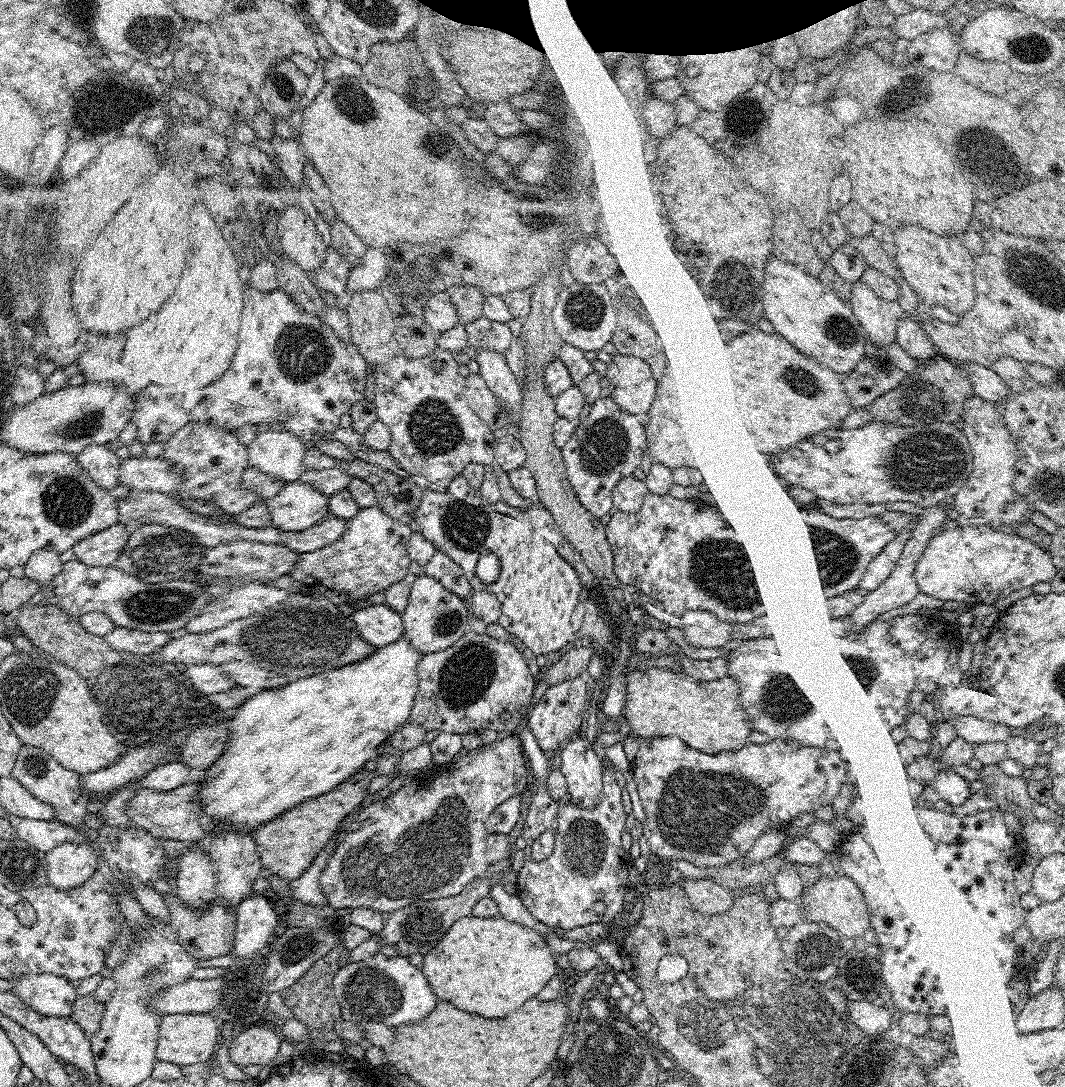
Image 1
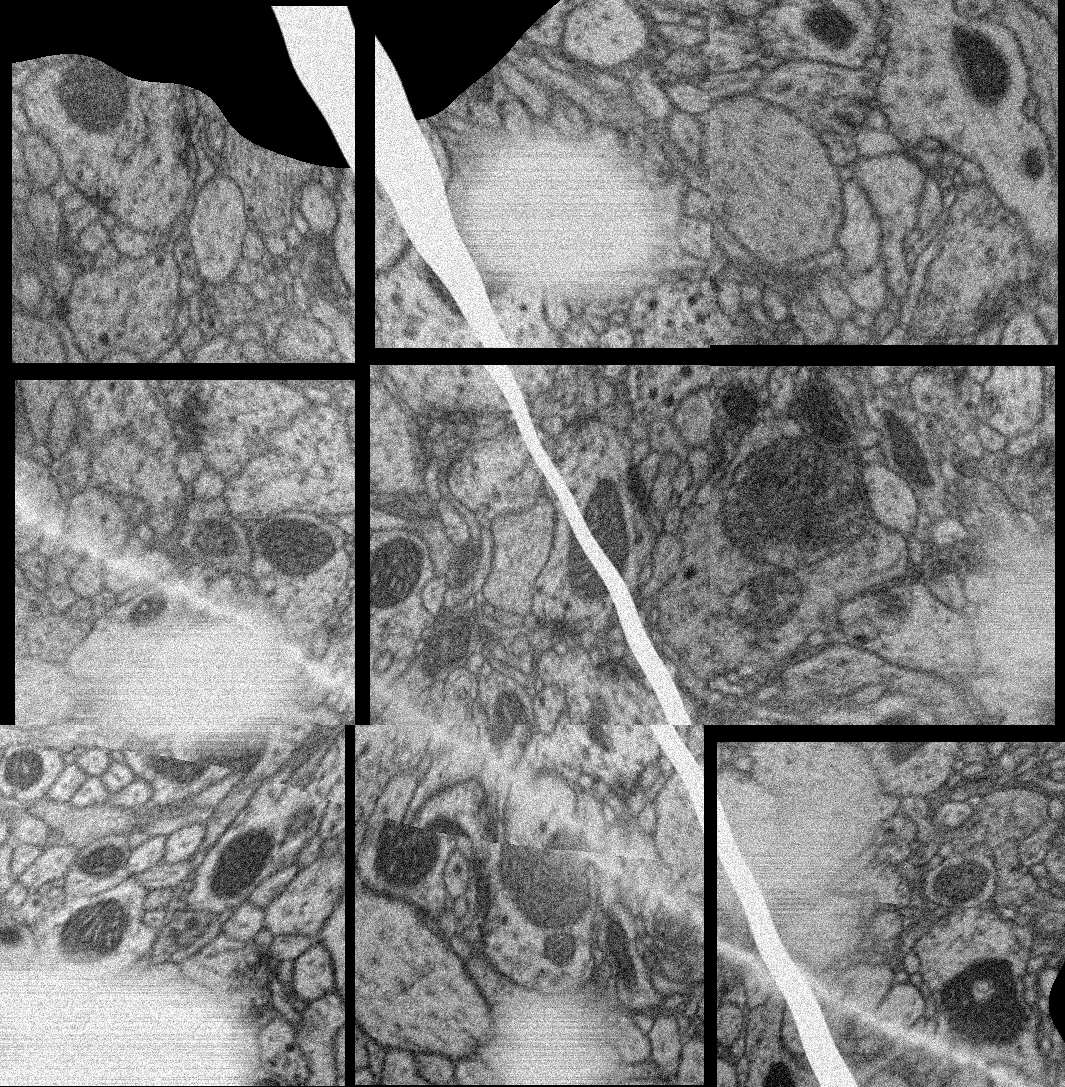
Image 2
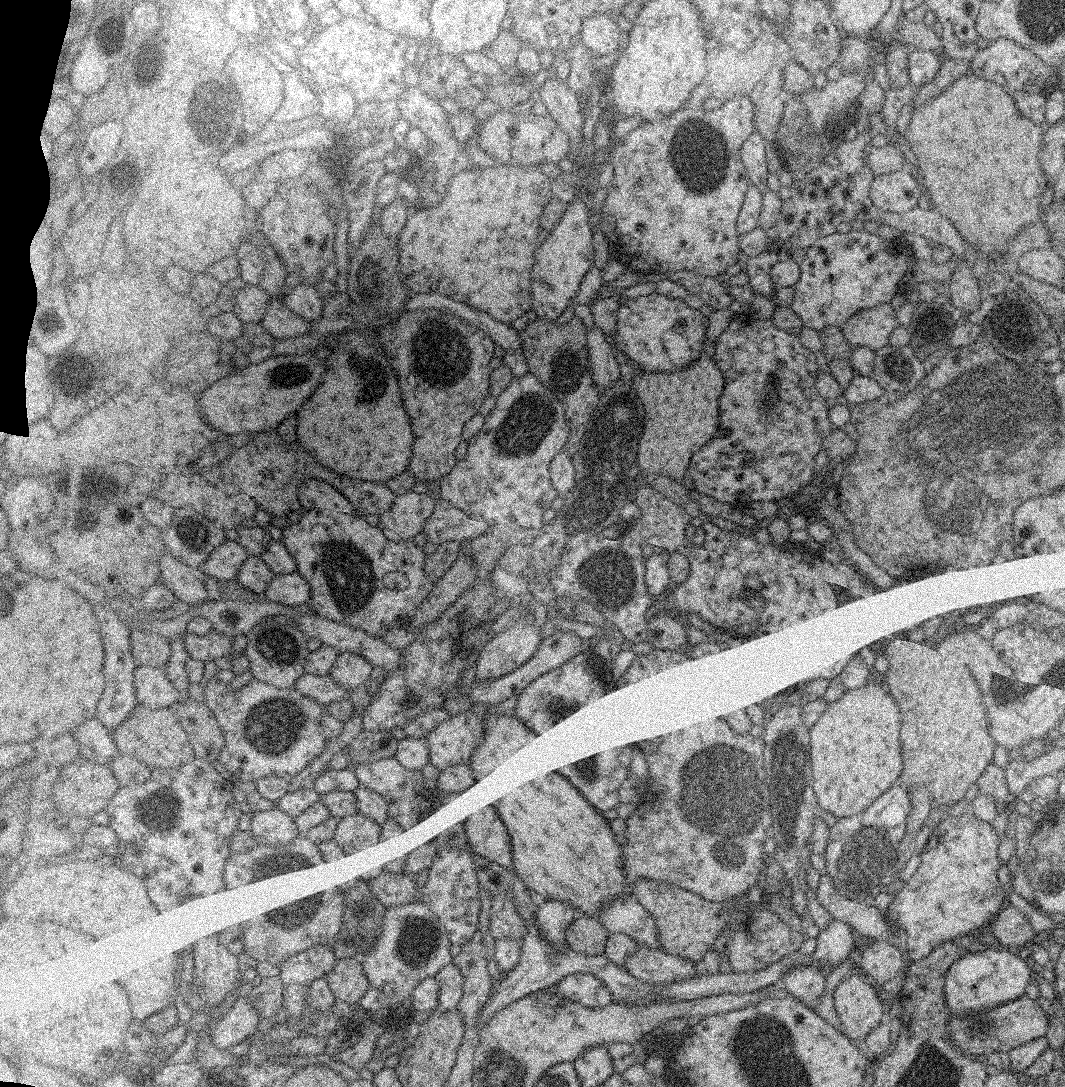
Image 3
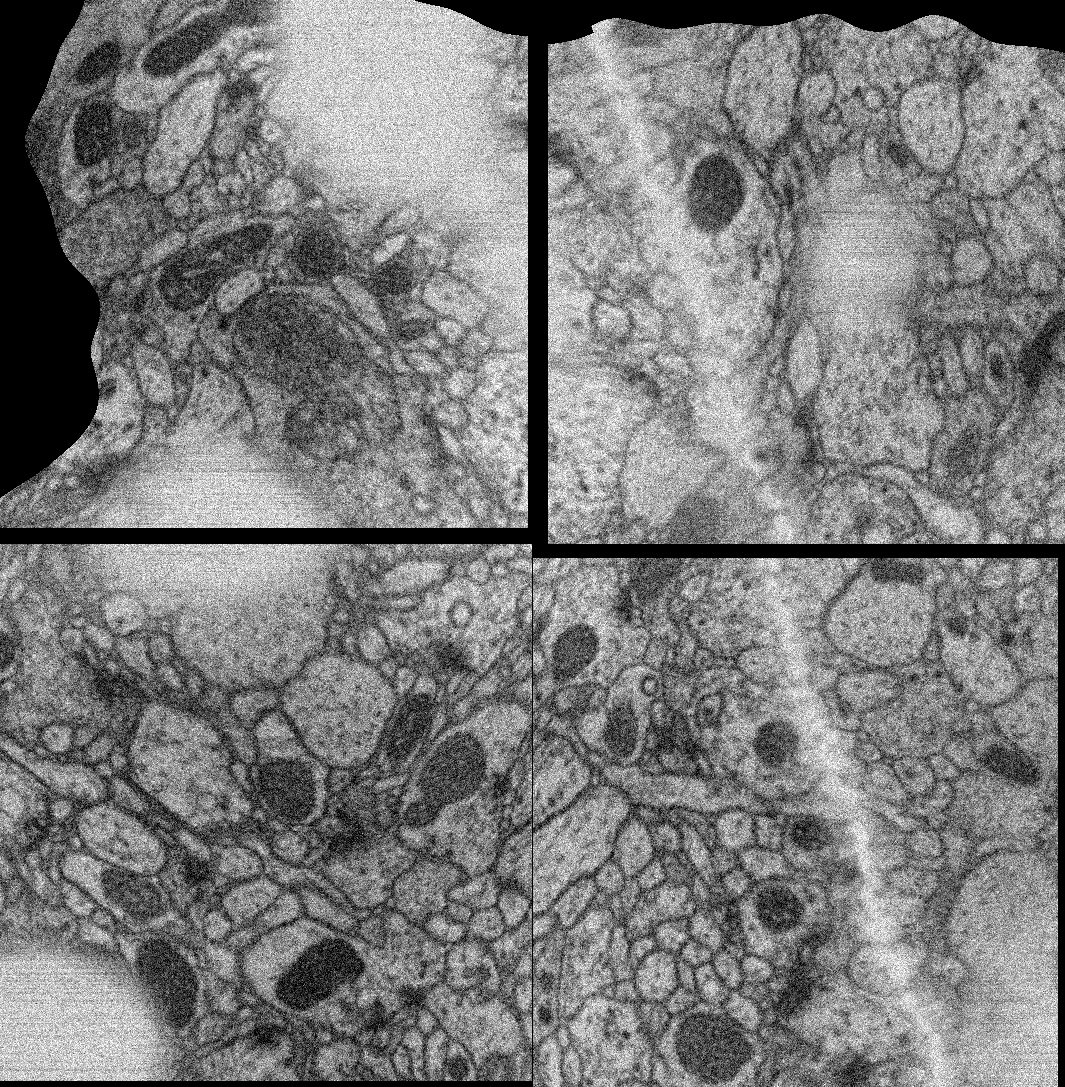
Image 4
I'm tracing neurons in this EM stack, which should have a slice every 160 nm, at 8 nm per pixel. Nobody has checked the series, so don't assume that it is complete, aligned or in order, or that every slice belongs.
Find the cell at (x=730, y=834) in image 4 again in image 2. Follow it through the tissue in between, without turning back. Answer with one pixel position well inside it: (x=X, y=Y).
(x=182, y=844)

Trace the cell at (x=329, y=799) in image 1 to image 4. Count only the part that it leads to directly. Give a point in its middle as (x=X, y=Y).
(x=421, y=891)

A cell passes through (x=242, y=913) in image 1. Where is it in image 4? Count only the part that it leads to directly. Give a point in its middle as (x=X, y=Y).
(x=288, y=908)

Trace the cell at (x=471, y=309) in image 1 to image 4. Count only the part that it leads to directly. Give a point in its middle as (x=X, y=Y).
(x=911, y=881)

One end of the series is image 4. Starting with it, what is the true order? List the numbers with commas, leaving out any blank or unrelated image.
4, 3, 2, 1

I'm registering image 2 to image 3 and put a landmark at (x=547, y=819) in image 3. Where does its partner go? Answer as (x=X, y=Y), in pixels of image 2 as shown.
(x=381, y=947)

